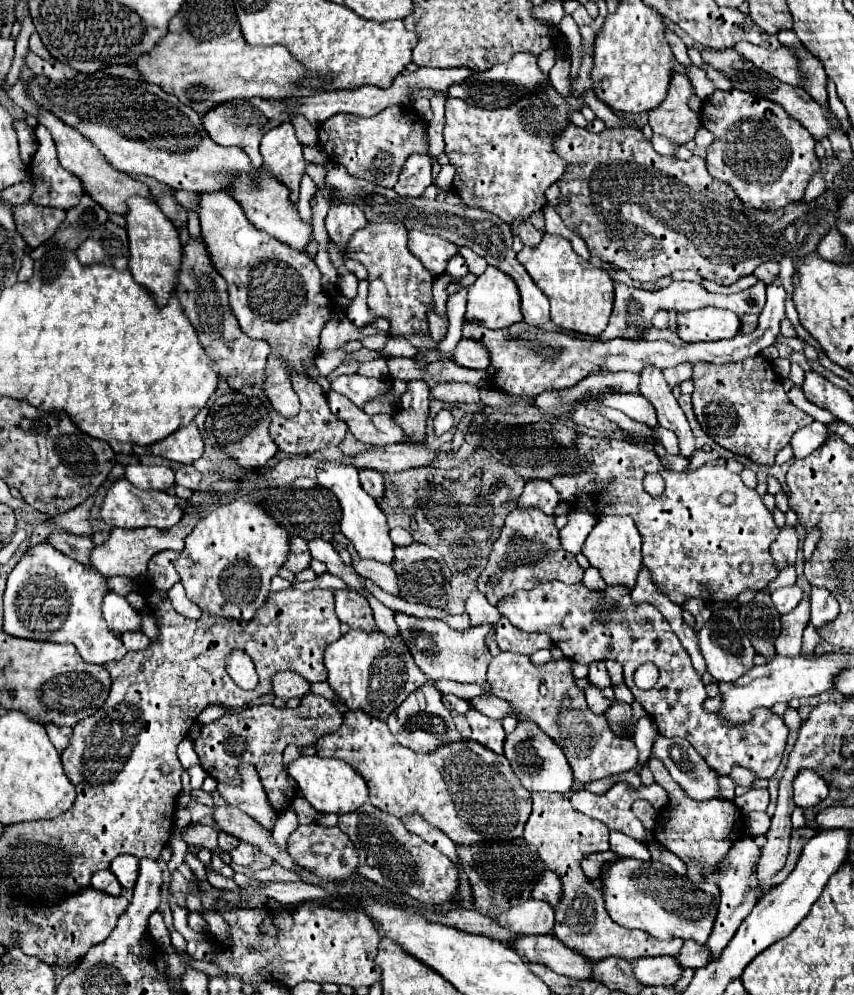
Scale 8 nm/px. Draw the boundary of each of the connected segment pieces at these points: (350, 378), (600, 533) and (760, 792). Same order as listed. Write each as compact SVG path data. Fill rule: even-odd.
M340 375L330 383L330 391L346 395L352 403L362 407L368 399L384 395L384 379L362 377L362 375Z
M600 517L602 521L596 523L592 533L588 535L582 555L590 561L592 567L596 567L602 573L602 579L606 585L626 585L628 589L634 589L634 581L638 577L638 571L642 567L642 539L640 533L632 521L632 517Z
M750 787L750 791L744 793L744 795L740 795L740 797L736 797L734 803L738 805L738 809L740 809L742 813L766 811L766 807L768 807L768 789Z

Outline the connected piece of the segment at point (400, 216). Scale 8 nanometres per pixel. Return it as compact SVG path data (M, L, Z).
M326 165L328 173L326 173L326 185L322 189L324 199L338 203L338 201L350 201L358 207L362 207L366 219L372 221L396 221L396 223L404 223L406 229L418 229L430 235L440 235L452 243L466 245L470 247L474 253L478 253L480 257L484 257L488 261L488 265L498 267L502 273L510 275L514 279L514 283L518 285L520 297L522 297L522 315L524 321L528 325L544 325L550 321L550 309L548 309L548 297L536 287L536 283L530 279L530 275L526 273L526 269L522 269L522 265L516 261L516 253L512 251L512 231L510 225L504 223L500 217L476 209L476 207L456 207L450 205L446 201L430 201L426 197L418 197L418 199L410 199L410 197L400 197L394 189L384 189L378 187L370 181L352 177L346 167L342 165Z

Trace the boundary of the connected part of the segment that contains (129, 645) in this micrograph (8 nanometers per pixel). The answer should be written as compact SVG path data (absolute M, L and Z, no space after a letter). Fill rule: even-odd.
M134 631L122 633L122 643L128 651L142 651L150 647L150 639L144 633L134 633Z

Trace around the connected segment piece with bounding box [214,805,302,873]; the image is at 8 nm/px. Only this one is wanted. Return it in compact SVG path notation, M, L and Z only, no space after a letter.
M230 805L216 807L214 819L216 819L216 823L220 825L222 831L234 835L240 841L254 845L256 849L260 849L262 853L272 857L272 861L276 861L280 867L284 867L288 871L296 871L296 873L302 871L302 867L296 865L296 861L286 853L286 849L280 849L274 843L272 833L268 829L264 829L260 823L256 823L254 819L250 819L244 811L230 807Z

